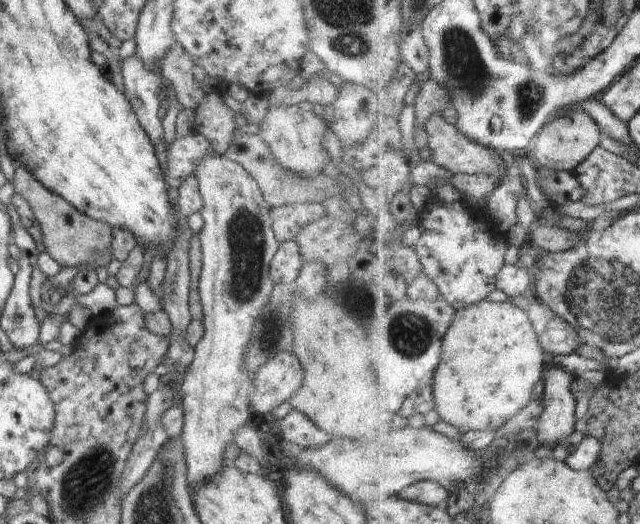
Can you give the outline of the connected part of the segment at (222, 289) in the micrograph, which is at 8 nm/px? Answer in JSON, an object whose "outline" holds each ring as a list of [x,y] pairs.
{"outline":[[[207,154],[199,160],[195,177],[203,198],[199,214],[205,221],[199,232],[202,268],[198,288],[204,334],[194,347],[195,358],[187,368],[180,392],[184,416],[180,439],[189,494],[199,482],[229,466],[223,452],[235,442],[237,428],[252,419],[252,380],[245,366],[245,352],[253,338],[253,326],[273,290],[269,268],[280,244],[272,228],[272,207],[241,164],[225,155]]]}

